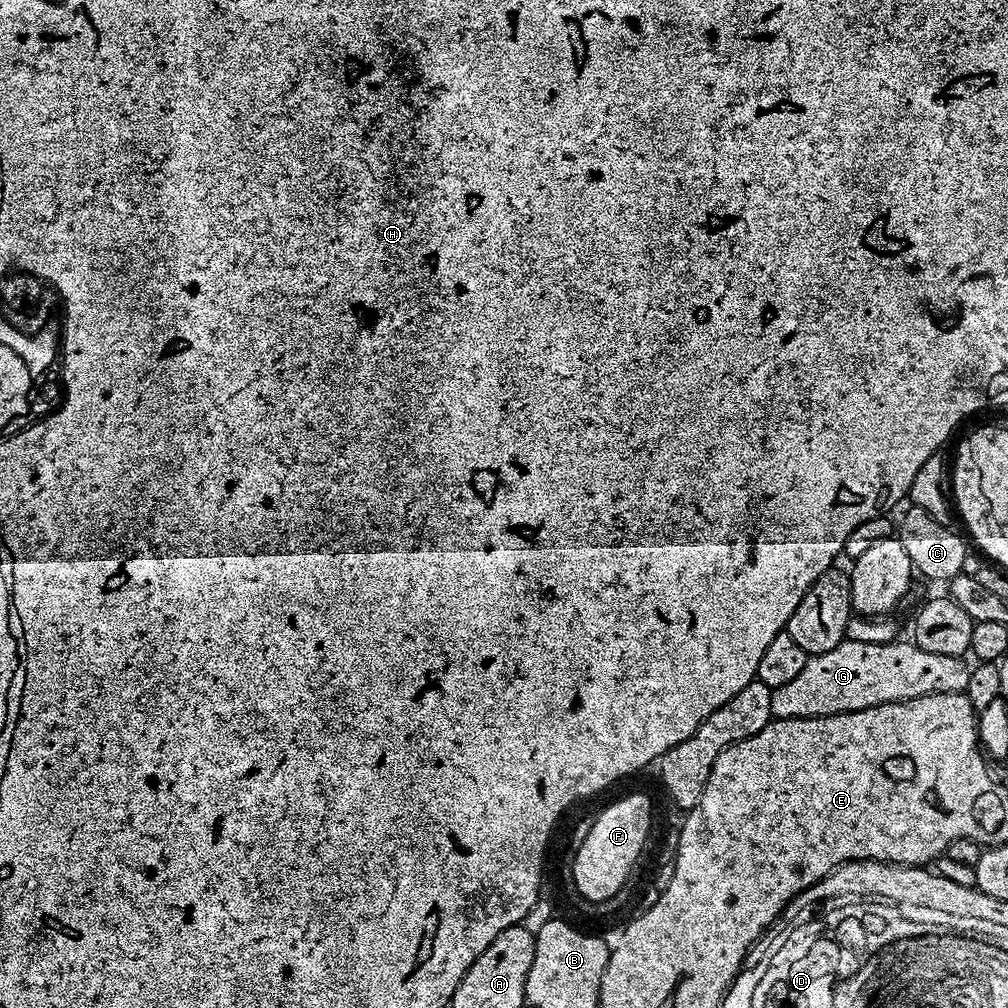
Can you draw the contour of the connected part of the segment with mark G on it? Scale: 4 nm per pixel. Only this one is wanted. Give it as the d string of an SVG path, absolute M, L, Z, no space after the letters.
M903 638L891 640L889 644L874 642L854 642L845 639L834 650L826 650L817 656L809 655L806 666L786 686L772 689L772 714L775 719L814 718L830 714L846 714L854 710L866 710L874 706L882 706L890 702L902 702L922 698L930 694L946 694L947 692L967 693L972 668L964 656L950 654L930 654L930 650L922 650L914 642Z

